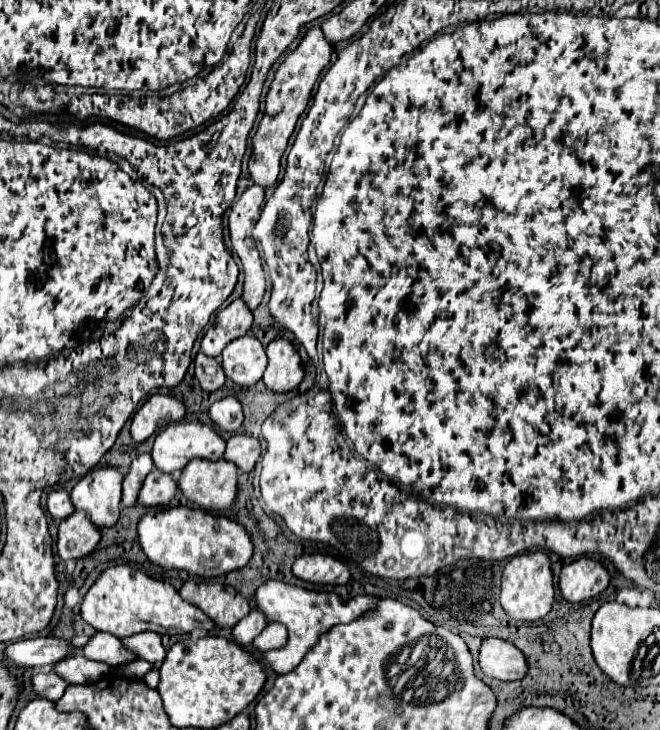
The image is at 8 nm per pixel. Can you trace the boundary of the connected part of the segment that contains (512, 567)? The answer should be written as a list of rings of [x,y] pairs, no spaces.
[[[526,552],[510,558],[502,572],[502,594],[500,604],[506,610],[508,616],[514,620],[526,620],[534,622],[544,618],[554,602],[554,586],[552,586],[552,570],[550,560],[544,552]]]

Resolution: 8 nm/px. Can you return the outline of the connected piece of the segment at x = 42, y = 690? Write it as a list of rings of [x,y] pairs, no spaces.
[[[40,670],[32,676],[32,690],[38,694],[38,698],[46,698],[46,700],[56,702],[64,694],[66,686],[68,686],[68,682],[58,678],[54,672]]]

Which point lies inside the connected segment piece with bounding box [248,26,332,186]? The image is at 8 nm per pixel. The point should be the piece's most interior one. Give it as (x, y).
(289, 92)

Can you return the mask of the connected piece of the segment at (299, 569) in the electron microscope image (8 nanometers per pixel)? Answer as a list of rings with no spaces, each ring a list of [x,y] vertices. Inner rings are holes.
[[[302,554],[296,558],[292,572],[296,578],[312,584],[348,584],[350,570],[344,562],[328,554]]]

